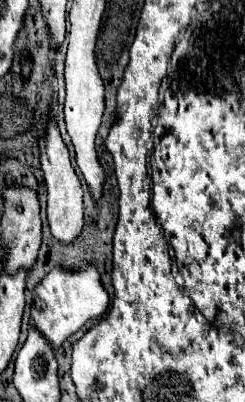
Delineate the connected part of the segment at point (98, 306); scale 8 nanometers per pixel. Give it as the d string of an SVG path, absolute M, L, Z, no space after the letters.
M84 266L78 272L66 272L62 268L54 268L36 288L34 288L34 304L32 304L32 326L48 340L48 344L56 350L60 348L72 334L76 334L86 322L100 318L108 308L108 294L102 288L96 268Z

